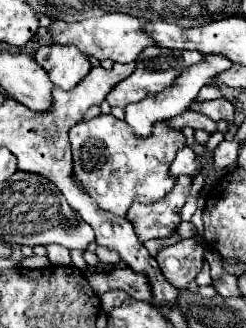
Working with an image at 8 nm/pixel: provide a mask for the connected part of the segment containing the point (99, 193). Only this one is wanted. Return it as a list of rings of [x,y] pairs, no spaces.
[[[99,115],[91,121],[81,121],[77,125],[73,125],[69,129],[69,141],[71,141],[71,151],[73,151],[73,175],[75,181],[79,181],[79,185],[83,185],[87,189],[87,193],[91,193],[91,197],[95,197],[97,205],[113,215],[125,217],[127,209],[139,201],[139,203],[155,203],[159,199],[163,199],[173,187],[177,177],[171,177],[169,167],[177,155],[177,151],[181,147],[185,147],[185,137],[181,131],[175,131],[167,125],[167,121],[159,121],[159,125],[155,125],[155,129],[151,131],[151,137],[135,137],[131,133],[131,127],[125,121],[115,119],[113,115]]]

